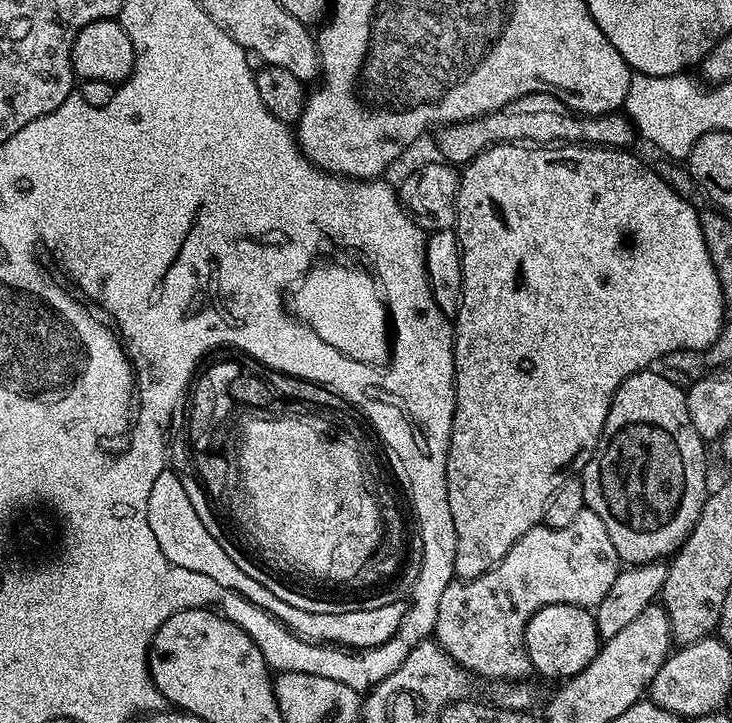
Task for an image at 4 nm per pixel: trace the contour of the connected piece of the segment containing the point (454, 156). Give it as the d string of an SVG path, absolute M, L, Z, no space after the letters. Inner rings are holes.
M535 92L485 116L443 125L439 132L440 152L444 155L441 157L453 166L472 163L479 152L484 152L495 144L527 142L532 146L556 146L561 142L569 145L583 141L589 146L627 149L628 143L638 136L635 126L623 111L607 112L601 116L581 116L564 105L563 100L551 96L549 92Z

